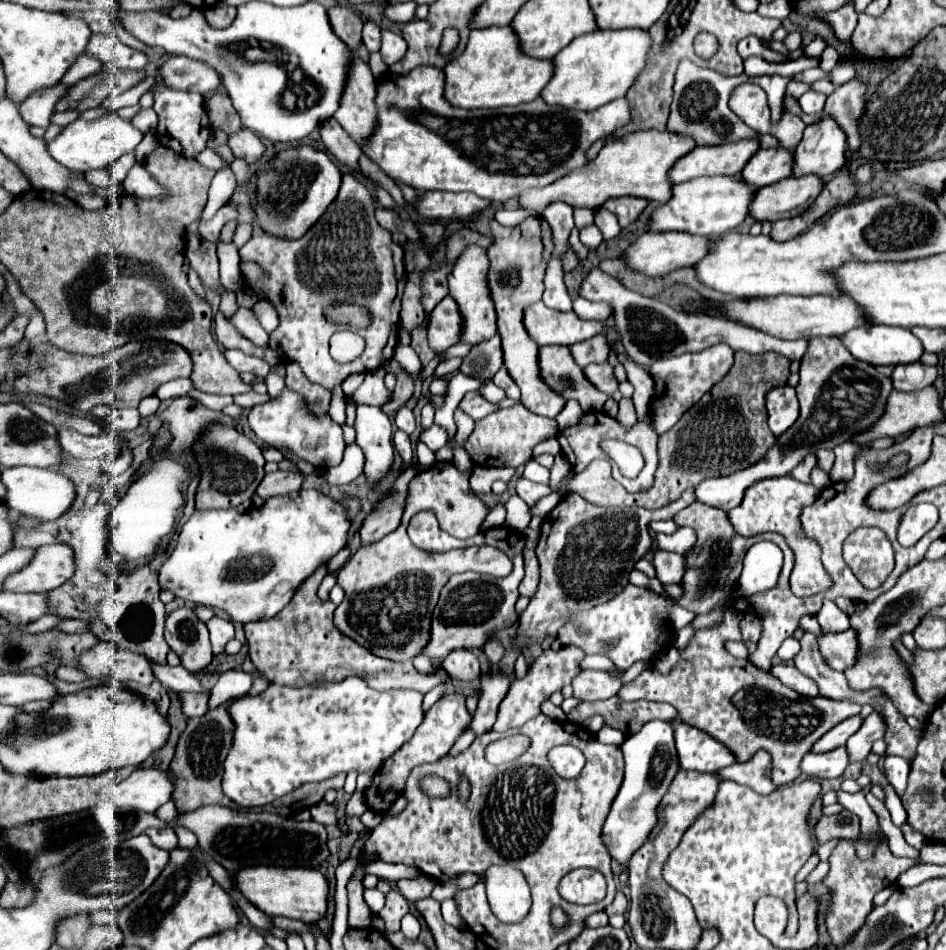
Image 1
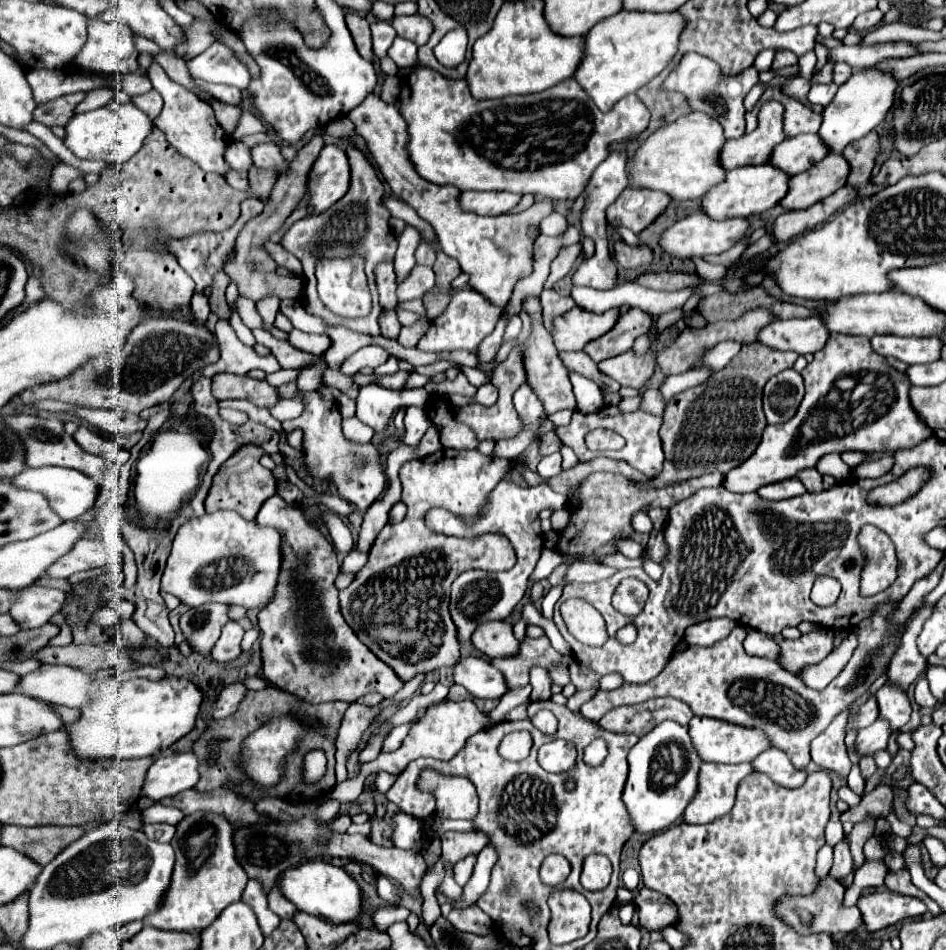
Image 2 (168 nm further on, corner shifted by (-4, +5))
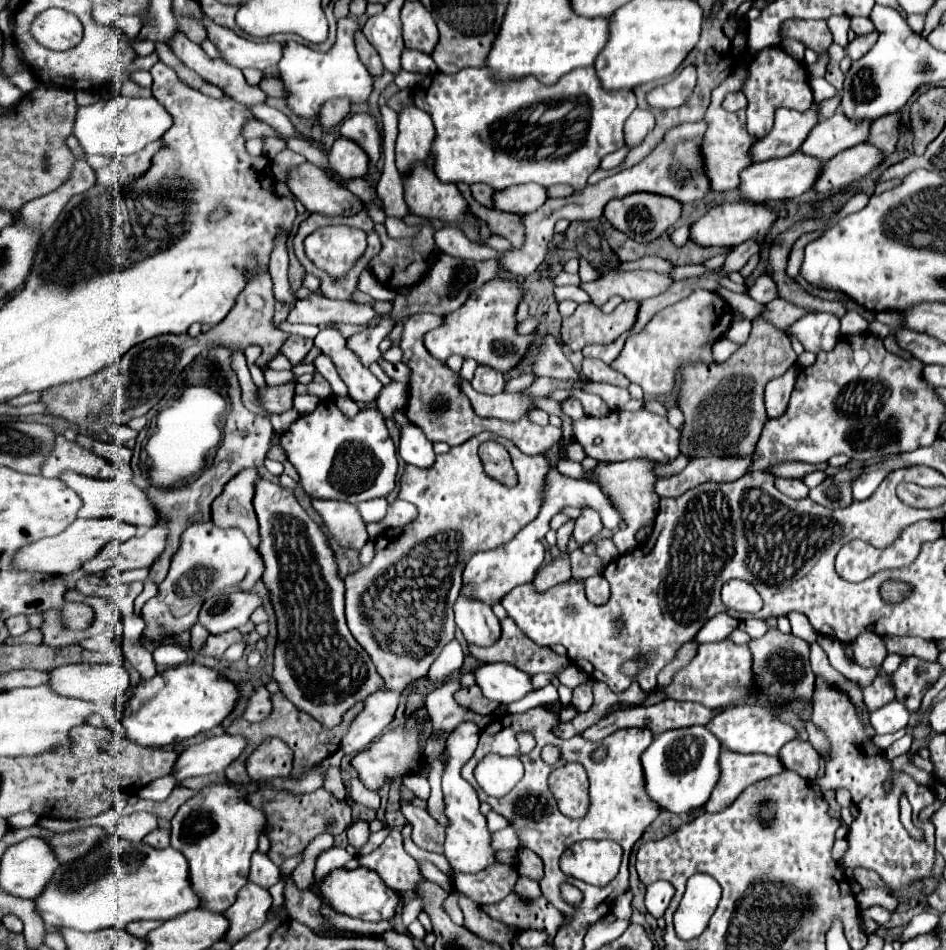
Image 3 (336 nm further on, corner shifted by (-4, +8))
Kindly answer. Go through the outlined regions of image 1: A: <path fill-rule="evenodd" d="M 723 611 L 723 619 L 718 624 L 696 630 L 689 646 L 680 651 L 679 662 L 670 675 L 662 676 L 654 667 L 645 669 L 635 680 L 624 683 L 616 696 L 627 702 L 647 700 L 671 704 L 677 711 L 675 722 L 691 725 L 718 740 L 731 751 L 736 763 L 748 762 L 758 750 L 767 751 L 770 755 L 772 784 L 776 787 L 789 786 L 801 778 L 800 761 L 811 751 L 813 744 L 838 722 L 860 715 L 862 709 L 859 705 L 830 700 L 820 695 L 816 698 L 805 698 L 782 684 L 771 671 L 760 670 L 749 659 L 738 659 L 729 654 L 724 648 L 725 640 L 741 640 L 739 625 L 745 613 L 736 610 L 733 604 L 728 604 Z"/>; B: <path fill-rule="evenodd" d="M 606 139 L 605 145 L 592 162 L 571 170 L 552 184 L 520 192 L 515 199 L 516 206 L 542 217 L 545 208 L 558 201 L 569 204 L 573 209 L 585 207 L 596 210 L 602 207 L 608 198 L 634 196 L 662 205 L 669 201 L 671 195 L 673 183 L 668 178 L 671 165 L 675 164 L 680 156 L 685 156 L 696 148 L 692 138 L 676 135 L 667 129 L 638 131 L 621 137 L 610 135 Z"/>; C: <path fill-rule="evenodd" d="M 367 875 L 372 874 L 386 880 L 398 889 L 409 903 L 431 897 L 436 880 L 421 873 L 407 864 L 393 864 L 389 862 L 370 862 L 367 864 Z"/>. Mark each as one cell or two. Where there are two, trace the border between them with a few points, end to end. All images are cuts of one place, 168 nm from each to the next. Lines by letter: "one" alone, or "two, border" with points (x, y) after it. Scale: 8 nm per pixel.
A: one
B: one
C: two, border (421, 873), (414, 878), (399, 879), (394, 884)

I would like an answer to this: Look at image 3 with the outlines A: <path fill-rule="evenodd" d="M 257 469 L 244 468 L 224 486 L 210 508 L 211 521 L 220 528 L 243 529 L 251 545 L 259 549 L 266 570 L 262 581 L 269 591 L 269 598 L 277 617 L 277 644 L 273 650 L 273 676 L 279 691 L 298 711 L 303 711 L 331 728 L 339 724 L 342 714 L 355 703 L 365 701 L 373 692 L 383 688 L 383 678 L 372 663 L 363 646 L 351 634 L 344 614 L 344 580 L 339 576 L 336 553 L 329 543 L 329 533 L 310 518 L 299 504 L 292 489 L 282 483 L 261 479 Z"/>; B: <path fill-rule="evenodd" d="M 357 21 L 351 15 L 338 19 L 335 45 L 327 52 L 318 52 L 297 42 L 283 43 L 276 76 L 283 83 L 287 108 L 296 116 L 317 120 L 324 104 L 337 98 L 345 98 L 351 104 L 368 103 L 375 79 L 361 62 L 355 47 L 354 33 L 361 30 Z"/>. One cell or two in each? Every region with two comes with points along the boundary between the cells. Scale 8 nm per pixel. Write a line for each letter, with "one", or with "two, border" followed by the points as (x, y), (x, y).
A: two, border (260, 479), (255, 483), (252, 499), (258, 525), (258, 548)
B: one

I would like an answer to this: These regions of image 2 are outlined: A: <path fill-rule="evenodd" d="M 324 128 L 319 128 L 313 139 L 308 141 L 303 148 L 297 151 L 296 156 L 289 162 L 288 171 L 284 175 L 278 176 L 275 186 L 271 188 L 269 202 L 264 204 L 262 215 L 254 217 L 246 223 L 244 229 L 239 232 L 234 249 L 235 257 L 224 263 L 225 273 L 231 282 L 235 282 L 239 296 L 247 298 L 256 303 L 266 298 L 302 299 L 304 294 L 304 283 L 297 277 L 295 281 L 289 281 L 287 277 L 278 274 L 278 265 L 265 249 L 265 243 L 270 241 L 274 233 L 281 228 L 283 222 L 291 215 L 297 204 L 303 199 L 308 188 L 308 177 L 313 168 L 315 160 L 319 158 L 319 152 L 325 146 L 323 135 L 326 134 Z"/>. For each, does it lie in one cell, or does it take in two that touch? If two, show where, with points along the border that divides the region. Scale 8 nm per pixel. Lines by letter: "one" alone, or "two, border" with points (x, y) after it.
A: one

